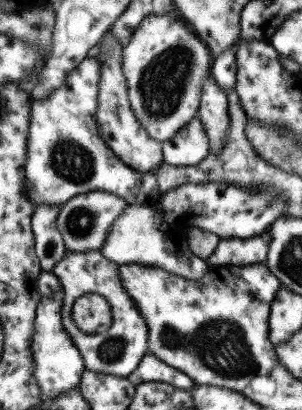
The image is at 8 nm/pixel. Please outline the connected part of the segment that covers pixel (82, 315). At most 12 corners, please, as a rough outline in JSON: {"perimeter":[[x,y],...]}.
{"perimeter":[[93,293],[77,298],[72,317],[87,334],[113,321],[109,302]]}

